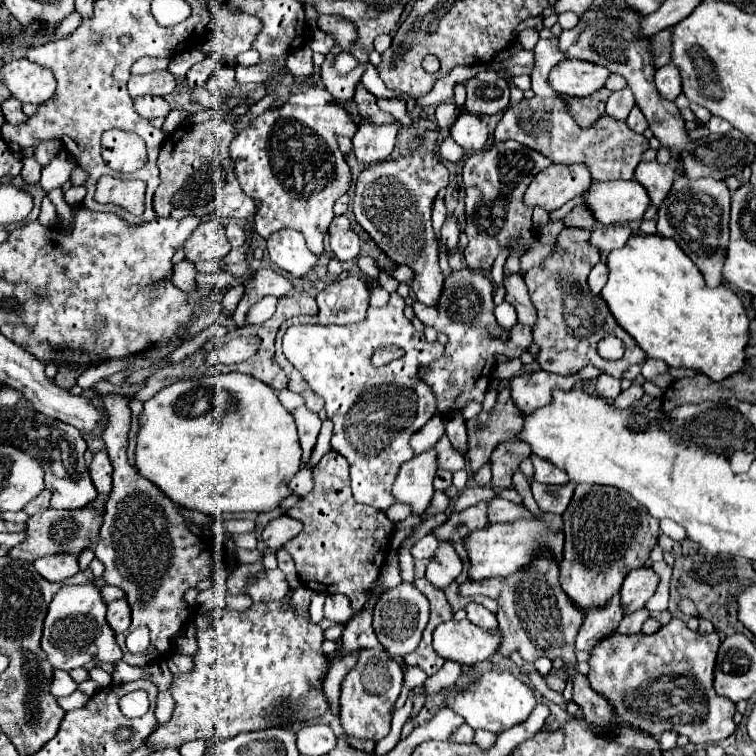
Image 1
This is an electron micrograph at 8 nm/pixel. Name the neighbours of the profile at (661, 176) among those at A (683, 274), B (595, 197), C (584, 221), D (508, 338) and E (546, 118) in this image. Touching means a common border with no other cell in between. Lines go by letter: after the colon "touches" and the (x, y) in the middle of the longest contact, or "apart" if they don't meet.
A: apart
B: touches (644, 188)
C: apart
D: apart
E: touches (635, 168)

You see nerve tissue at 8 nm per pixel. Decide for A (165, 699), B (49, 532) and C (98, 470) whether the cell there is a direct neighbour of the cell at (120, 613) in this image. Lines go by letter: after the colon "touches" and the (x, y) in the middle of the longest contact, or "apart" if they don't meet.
A: apart
B: apart
C: apart

